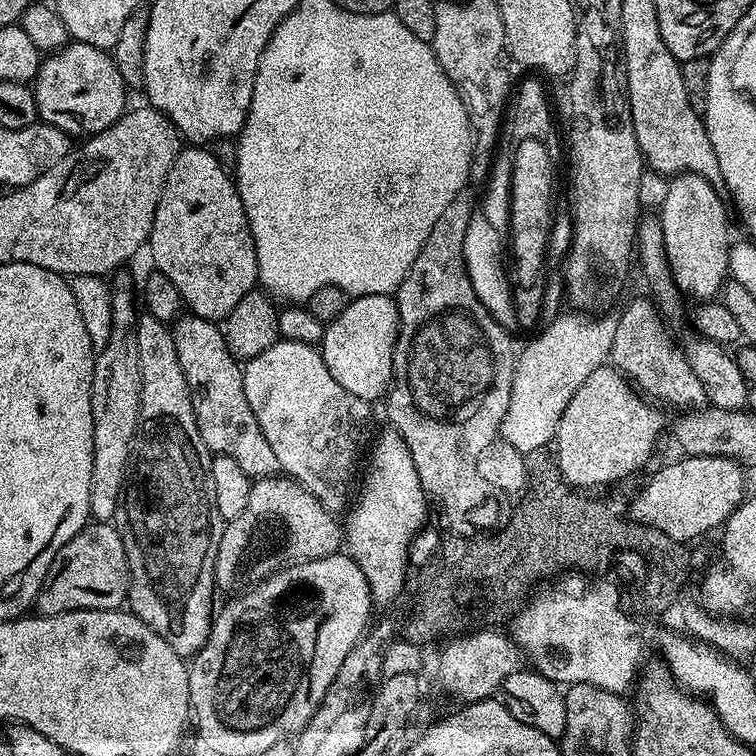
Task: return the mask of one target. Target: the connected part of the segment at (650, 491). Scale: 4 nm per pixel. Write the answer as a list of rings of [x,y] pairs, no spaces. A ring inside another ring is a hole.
[[[689,456],[676,460],[653,474],[640,497],[632,504],[631,519],[681,542],[696,540],[719,529],[746,498],[745,465],[728,456]]]

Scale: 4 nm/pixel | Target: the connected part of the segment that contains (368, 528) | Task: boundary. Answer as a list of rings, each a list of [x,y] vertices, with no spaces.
[[[385,430],[372,448],[372,461],[368,464],[368,473],[364,476],[364,489],[360,492],[360,501],[351,509],[352,518],[346,522],[346,552],[356,561],[356,565],[366,574],[368,589],[377,605],[388,604],[399,594],[404,584],[404,574],[410,569],[409,546],[413,536],[425,527],[424,500],[426,493],[409,451],[396,432]]]

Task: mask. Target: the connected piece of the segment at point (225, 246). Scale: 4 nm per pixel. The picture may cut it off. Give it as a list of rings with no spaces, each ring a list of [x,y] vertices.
[[[184,146],[164,183],[162,198],[154,214],[150,249],[155,271],[161,272],[178,290],[183,307],[191,315],[213,322],[227,321],[229,314],[258,284],[258,258],[254,238],[246,222],[242,198],[229,169],[204,146]]]

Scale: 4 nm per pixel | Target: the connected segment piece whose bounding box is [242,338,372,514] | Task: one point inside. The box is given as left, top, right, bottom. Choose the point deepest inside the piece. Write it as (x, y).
(316, 429)

